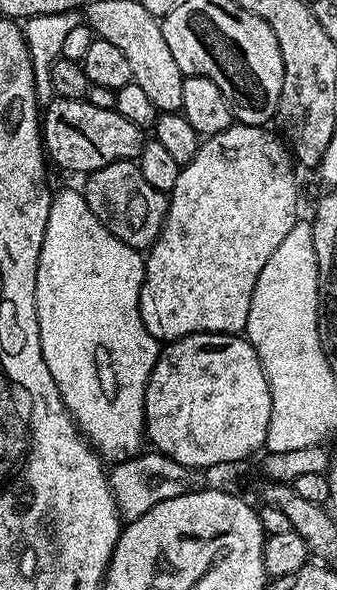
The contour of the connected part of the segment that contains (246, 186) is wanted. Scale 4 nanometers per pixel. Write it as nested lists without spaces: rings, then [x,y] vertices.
[[[232,122],[221,134],[206,137],[200,143],[197,154],[188,164],[179,169],[179,177],[169,193],[167,202],[167,217],[163,223],[161,234],[156,238],[145,256],[145,271],[143,274],[143,289],[139,295],[139,309],[141,318],[145,322],[145,330],[153,334],[160,342],[179,340],[182,336],[197,334],[198,332],[230,332],[239,334],[246,329],[249,302],[253,298],[253,286],[257,286],[257,278],[265,262],[269,262],[269,254],[277,250],[277,246],[293,230],[296,220],[300,219],[299,212],[299,184],[295,181],[296,161],[293,159],[291,149],[274,131],[266,132],[266,127],[257,124],[241,124]]]

